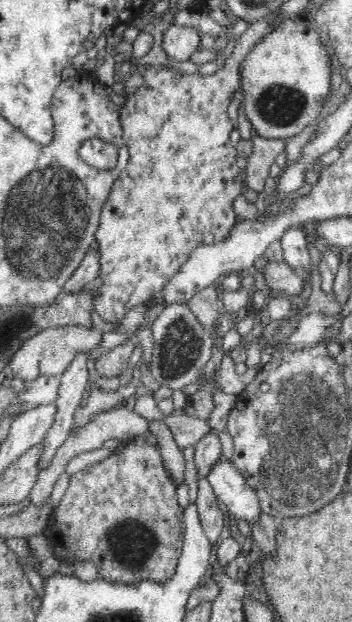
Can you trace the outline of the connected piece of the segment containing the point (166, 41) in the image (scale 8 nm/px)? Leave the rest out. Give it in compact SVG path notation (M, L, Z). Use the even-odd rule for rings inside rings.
M171 24L163 33L162 49L170 60L184 62L191 60L199 50L200 33L187 26Z

